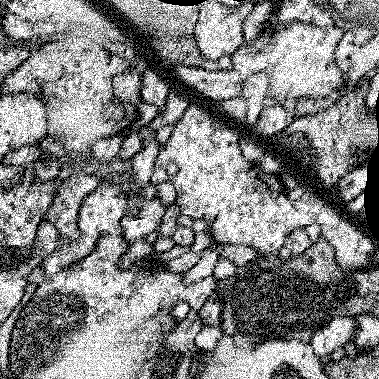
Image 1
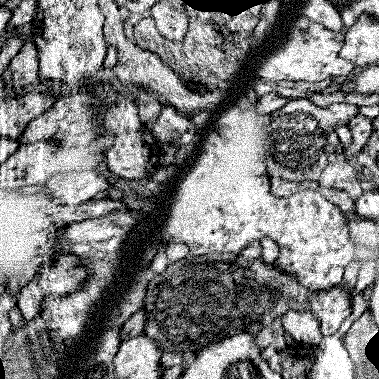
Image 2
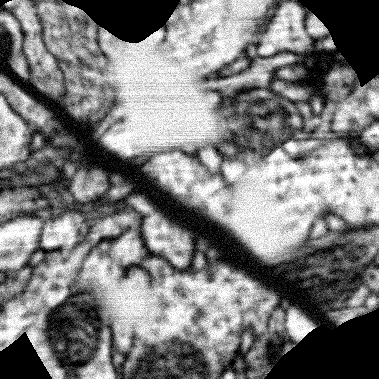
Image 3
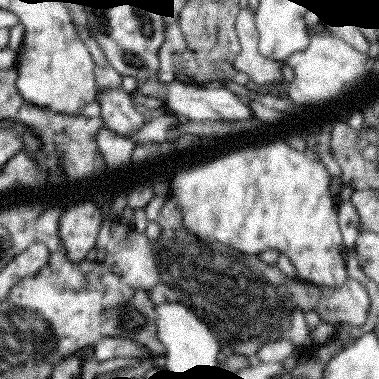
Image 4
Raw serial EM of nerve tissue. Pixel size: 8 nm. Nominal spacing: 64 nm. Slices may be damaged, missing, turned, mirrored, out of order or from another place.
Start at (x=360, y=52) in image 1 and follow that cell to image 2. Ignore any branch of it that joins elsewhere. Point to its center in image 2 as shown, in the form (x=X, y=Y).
(x=369, y=44)

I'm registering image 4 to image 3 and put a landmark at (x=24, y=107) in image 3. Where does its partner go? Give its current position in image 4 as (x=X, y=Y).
(x=103, y=78)

